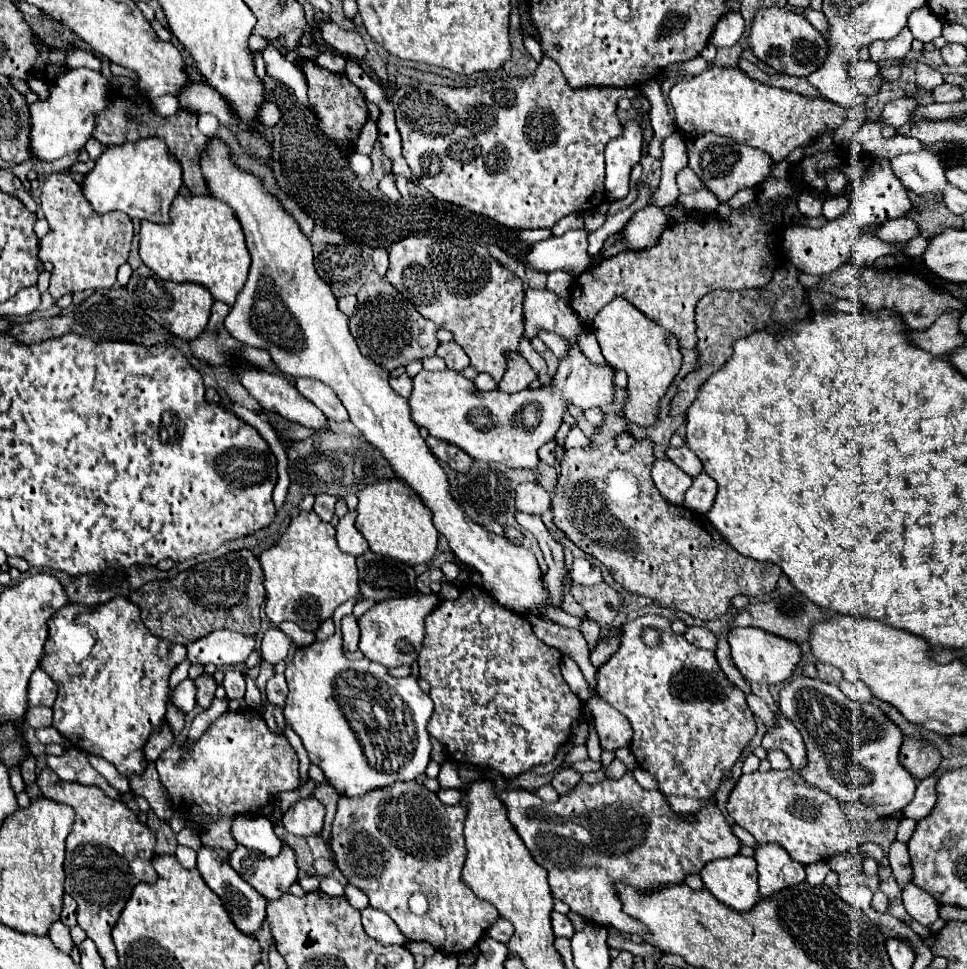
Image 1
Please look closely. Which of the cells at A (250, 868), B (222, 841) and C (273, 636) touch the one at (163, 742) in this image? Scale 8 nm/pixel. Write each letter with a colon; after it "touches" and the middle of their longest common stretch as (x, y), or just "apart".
A: apart
B: touches (164, 750)
C: apart

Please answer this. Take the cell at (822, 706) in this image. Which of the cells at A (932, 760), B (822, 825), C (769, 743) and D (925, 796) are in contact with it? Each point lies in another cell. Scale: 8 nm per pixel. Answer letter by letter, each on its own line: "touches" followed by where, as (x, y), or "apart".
A: touches (903, 763)
B: touches (817, 787)
C: touches (800, 735)
D: touches (913, 797)

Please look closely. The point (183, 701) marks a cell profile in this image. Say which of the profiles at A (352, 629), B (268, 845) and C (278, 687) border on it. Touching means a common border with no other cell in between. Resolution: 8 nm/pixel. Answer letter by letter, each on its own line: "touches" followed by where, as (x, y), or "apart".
A: apart
B: apart
C: apart

